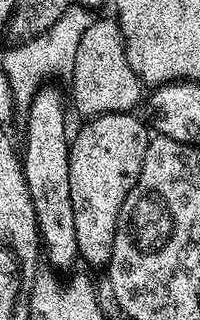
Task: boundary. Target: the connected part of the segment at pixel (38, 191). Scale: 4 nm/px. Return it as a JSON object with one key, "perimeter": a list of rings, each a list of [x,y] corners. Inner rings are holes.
{"perimeter":[[[53,86],[36,91],[36,96],[27,107],[28,137],[22,144],[24,181],[34,206],[36,226],[40,229],[43,255],[58,268],[68,268],[77,263],[80,251],[78,238],[74,234],[74,202],[70,202],[70,128],[64,117],[66,96]]]}

